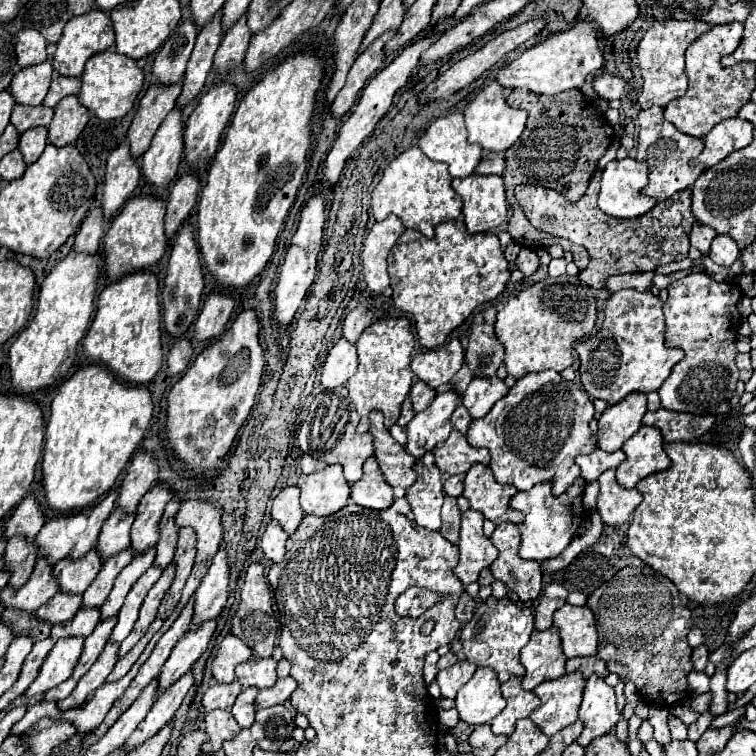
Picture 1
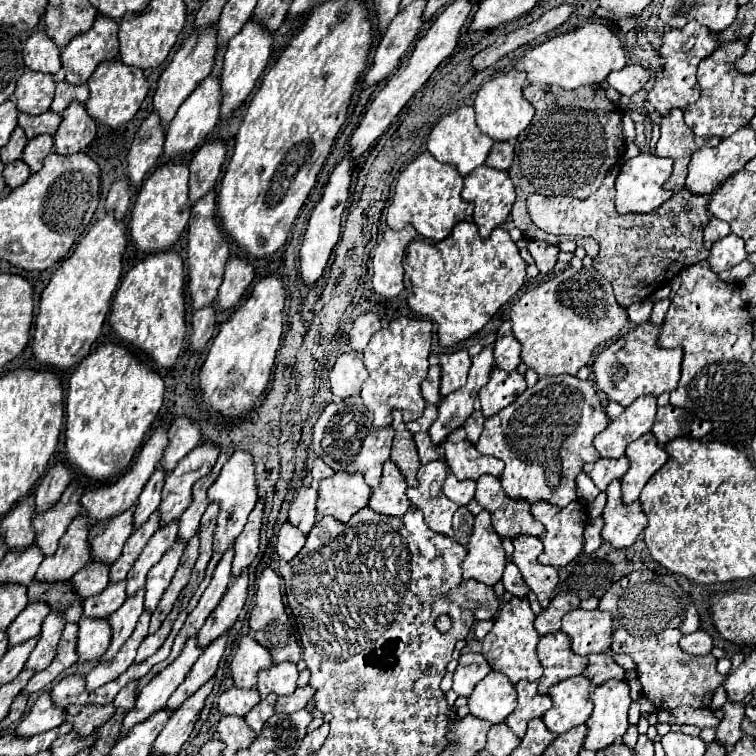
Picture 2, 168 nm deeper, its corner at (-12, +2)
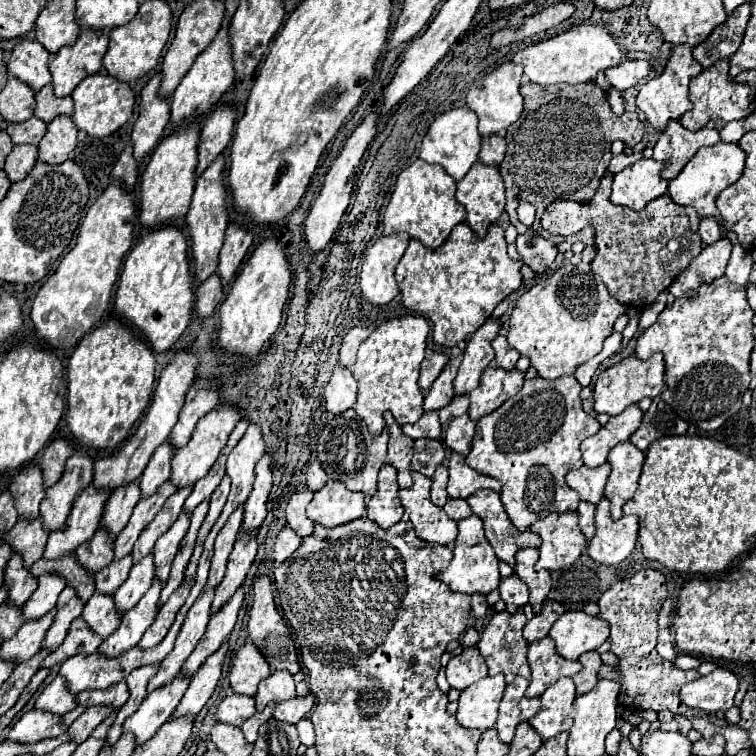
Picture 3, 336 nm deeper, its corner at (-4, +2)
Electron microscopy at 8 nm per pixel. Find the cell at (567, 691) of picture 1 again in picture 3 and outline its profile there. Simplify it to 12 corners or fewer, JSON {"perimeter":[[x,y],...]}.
{"perimeter":[[560,678],[530,726],[548,740],[572,726],[576,688]]}

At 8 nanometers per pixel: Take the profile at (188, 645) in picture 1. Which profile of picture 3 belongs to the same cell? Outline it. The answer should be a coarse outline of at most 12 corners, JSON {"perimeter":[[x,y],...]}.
{"perimeter":[[256,532],[240,536],[226,576],[214,592],[216,614],[242,586],[254,556]]}

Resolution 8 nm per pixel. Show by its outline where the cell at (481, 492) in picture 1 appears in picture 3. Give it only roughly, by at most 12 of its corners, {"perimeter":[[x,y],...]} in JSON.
{"perimeter":[[480,490],[466,502],[482,518],[486,538],[500,560],[514,566],[524,546],[540,536],[510,524],[498,492]]}

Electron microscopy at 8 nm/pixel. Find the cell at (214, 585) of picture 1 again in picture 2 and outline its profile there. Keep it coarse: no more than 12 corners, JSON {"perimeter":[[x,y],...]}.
{"perimeter":[[264,500],[234,542],[232,572],[238,576],[258,554]]}

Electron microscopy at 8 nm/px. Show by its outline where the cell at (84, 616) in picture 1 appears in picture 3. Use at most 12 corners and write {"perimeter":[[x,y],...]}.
{"perimeter":[[132,556],[94,576],[96,592],[112,596],[128,578]]}

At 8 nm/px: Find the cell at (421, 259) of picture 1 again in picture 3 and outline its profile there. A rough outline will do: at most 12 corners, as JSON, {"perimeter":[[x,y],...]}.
{"perimeter":[[504,230],[410,240],[402,304],[456,346],[520,286]]}

